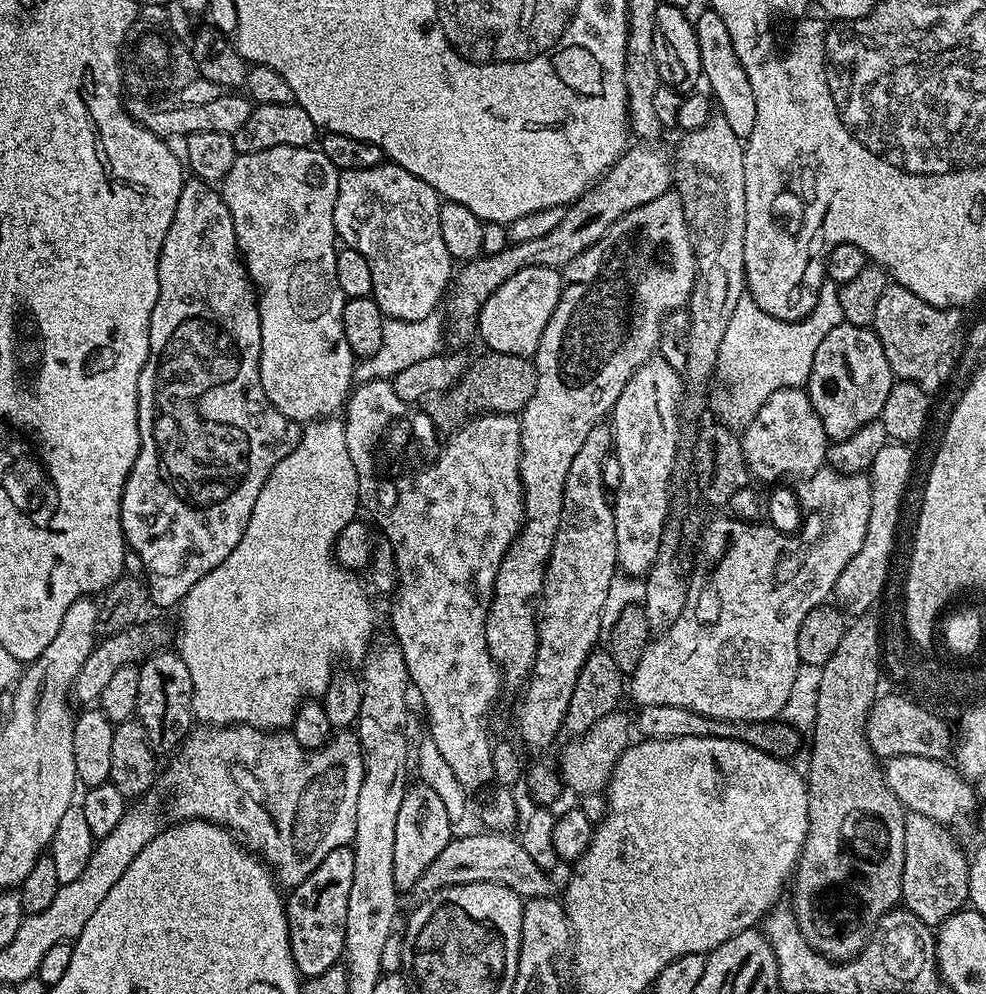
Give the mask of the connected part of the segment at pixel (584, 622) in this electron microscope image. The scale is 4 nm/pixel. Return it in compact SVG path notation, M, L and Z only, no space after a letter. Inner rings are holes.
M601 422L594 426L594 430L590 430L590 434L586 434L586 442L582 442L582 446L578 450L578 454L574 458L574 463L570 466L570 474L566 476L566 490L562 498L562 518L560 525L556 531L554 538L554 546L552 553L548 559L548 563L544 569L544 591L542 593L542 603L538 608L538 650L534 658L534 666L532 667L532 675L526 681L528 689L524 692L524 697L520 700L520 705L516 708L516 728L520 731L520 736L532 748L544 748L556 734L564 728L564 719L568 713L570 706L570 698L574 694L574 686L578 686L578 674L582 674L582 666L586 662L586 658L597 647L596 639L602 634L602 614L606 601L606 594L609 593L611 580L618 575L618 565L616 563L616 534L614 532L614 514L612 513L612 504L610 496L604 493L604 463L609 463L610 453L613 451L612 429L607 423Z

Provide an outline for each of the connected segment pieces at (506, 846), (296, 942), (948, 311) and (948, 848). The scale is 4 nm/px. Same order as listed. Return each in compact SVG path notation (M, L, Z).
M489 830L481 831L474 833L473 836L457 835L449 840L446 846L442 846L442 854L438 854L438 858L434 858L434 862L430 862L430 866L426 866L426 874L422 874L422 878L416 884L415 895L418 894L420 898L427 898L433 892L459 884L501 884L514 890L514 894L524 900L553 895L552 880L548 877L551 875L542 866L537 866L530 858L530 854L526 854L526 849L523 848L520 839L512 834L497 834Z
M347 847L330 850L330 854L326 854L322 866L318 866L318 870L314 870L314 874L310 874L310 878L306 878L306 882L302 882L297 888L291 889L287 893L290 950L296 963L296 971L300 973L301 977L321 976L326 974L326 970L341 963L346 942L346 906L350 906L350 886L354 886L354 854L351 847Z
M889 283L884 296L878 298L874 331L882 342L893 377L916 383L929 394L939 393L951 370L957 369L961 346L965 343L966 328L960 325L960 316L955 308L935 308L901 284Z
M908 812L904 817L904 865L902 866L902 878L900 879L900 899L903 907L913 912L918 918L922 918L922 922L926 922L930 926L939 926L952 917L955 912L961 911L969 903L968 899L968 867L969 857L965 854L954 841L948 837L949 829L945 825L940 824L937 820L926 818L926 814L918 814L917 812Z

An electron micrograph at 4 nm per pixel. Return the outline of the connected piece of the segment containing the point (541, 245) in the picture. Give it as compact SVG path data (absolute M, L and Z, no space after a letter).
M660 142L633 143L616 159L616 165L609 168L576 203L565 207L562 222L548 234L520 243L509 243L507 248L498 250L498 254L481 254L475 260L467 261L461 267L464 269L455 273L454 283L449 287L442 304L442 312L444 310L443 315L446 317L447 347L464 350L472 339L477 339L482 306L490 294L494 294L494 290L506 282L506 278L518 274L518 270L523 268L567 268L570 262L574 262L574 258L578 258L578 254L594 246L594 242L598 242L598 238L602 238L606 230L618 222L618 218L669 192L673 187L673 153L669 149L667 152L662 145Z

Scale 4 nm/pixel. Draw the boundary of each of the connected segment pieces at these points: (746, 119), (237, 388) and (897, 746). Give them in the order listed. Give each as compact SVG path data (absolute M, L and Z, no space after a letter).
M705 10L700 17L695 17L696 37L698 38L698 54L704 59L703 79L708 80L711 95L720 99L719 115L730 122L730 130L741 138L746 138L754 130L754 118L758 118L758 106L754 104L754 90L750 86L750 78L746 78L746 70L738 62L738 54L734 52L734 42L730 40L730 30L726 30L726 22L717 12Z
M195 178L185 179L184 189L178 198L178 206L174 210L174 222L170 222L170 230L164 239L162 254L158 262L158 302L150 318L150 350L148 361L138 378L138 426L140 427L140 449L138 458L128 475L124 493L120 499L120 517L127 547L136 551L138 559L144 563L143 575L148 586L148 598L153 605L160 608L175 609L184 595L196 585L210 570L214 570L238 546L242 534L246 530L246 522L250 522L250 510L254 510L254 502L258 502L258 490L270 478L270 470L282 458L286 458L295 450L300 441L302 431L299 423L287 420L280 411L266 398L266 390L262 390L260 381L260 305L256 299L252 279L236 246L234 222L230 218L230 210L226 206L223 195L216 192L211 183Z
M881 695L868 712L868 721L864 724L864 733L868 745L877 758L894 756L921 756L944 760L950 752L950 740L944 733L944 724L932 712L927 712L920 704L907 700L904 696Z

